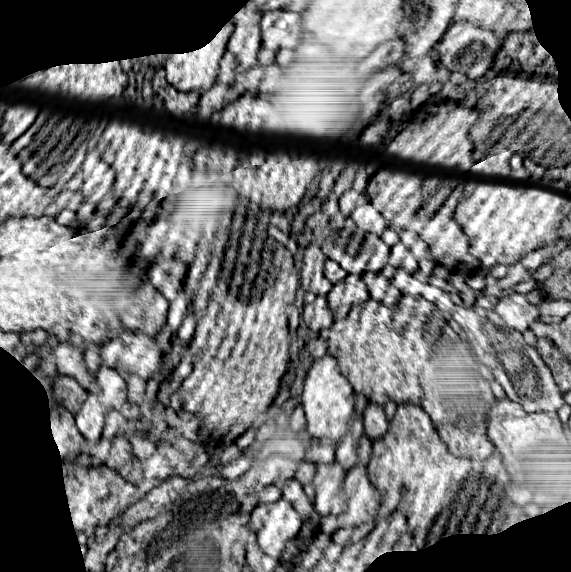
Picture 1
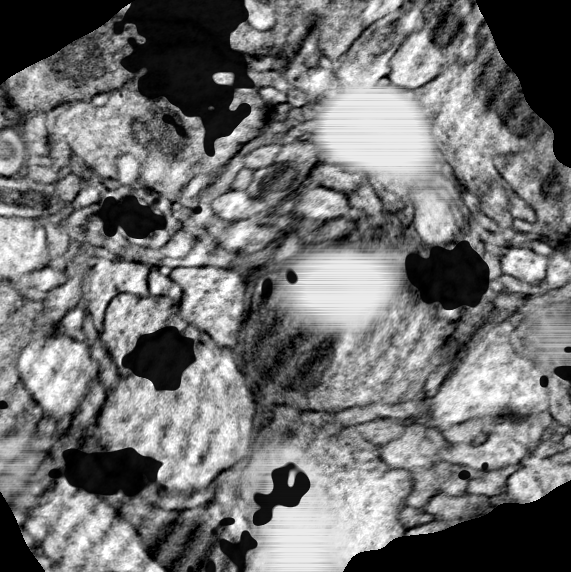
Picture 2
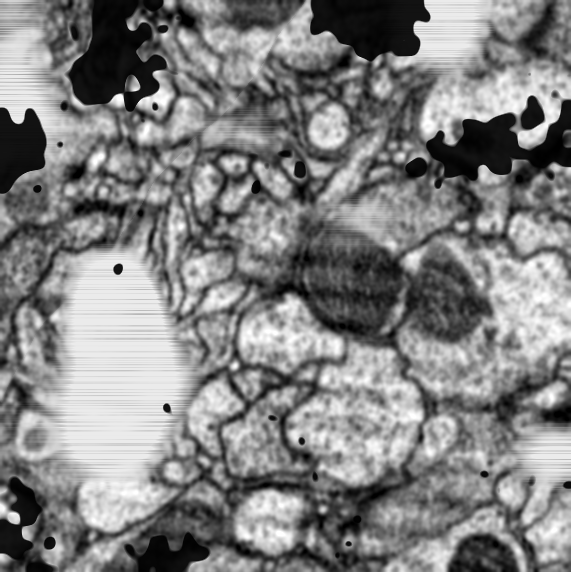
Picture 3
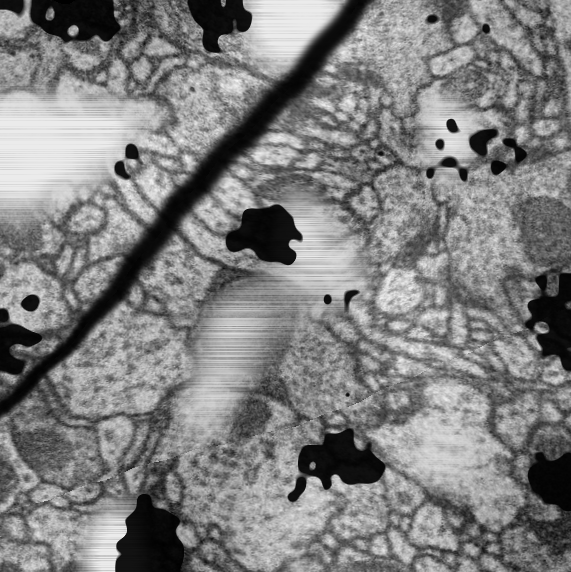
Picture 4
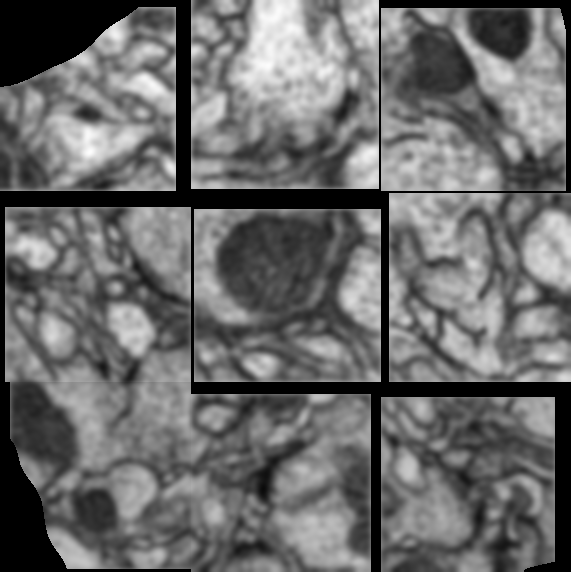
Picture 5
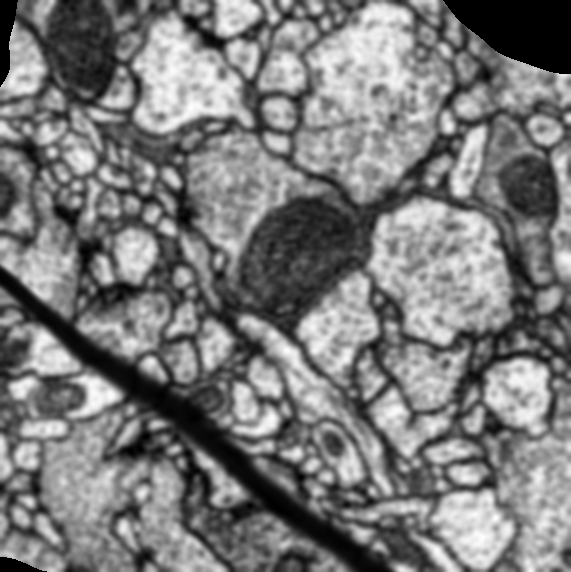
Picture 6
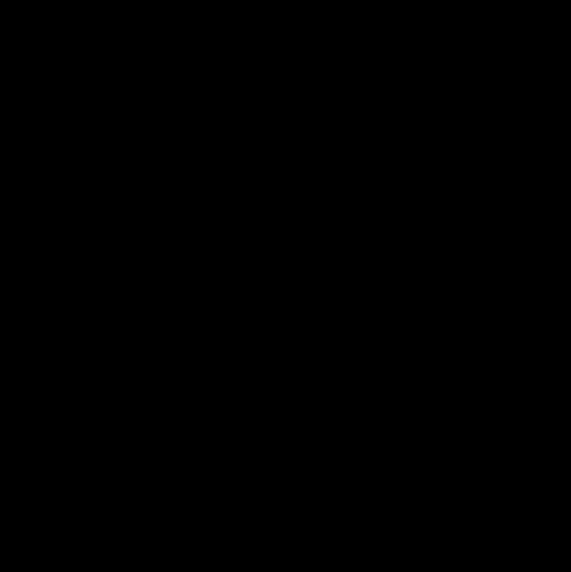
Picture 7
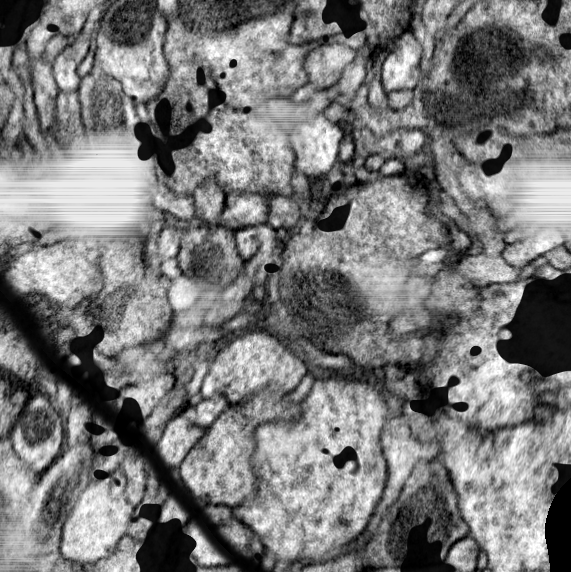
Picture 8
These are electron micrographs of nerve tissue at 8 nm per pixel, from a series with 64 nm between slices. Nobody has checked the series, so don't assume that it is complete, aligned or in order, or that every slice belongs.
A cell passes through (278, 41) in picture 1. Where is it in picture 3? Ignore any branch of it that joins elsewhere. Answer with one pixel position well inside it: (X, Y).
(176, 471)

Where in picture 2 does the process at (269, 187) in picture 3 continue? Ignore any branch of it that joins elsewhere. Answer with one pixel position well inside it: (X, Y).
(366, 200)

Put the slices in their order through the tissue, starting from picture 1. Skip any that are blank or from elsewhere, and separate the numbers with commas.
1, 8, 5, 2, 6, 4, 3

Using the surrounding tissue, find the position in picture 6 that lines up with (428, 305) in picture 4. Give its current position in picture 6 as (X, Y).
(111, 229)

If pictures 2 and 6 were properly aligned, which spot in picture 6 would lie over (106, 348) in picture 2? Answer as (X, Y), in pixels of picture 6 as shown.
(467, 378)

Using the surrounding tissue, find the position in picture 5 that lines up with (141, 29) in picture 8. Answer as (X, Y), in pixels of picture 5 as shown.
(97, 500)

